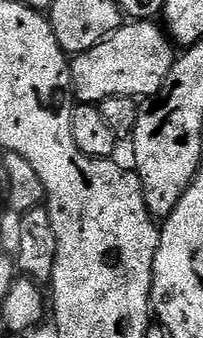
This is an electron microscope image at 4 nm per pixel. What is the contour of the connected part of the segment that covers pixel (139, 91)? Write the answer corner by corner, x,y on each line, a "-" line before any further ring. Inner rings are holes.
152,19
122,23
121,27
116,28
106,40
101,40
95,46
91,46
91,50
76,53
72,57
74,97
82,104
96,104
98,106
107,98
115,98
116,96
152,98
163,86
167,74
171,74
174,59
175,45
160,23
154,22

